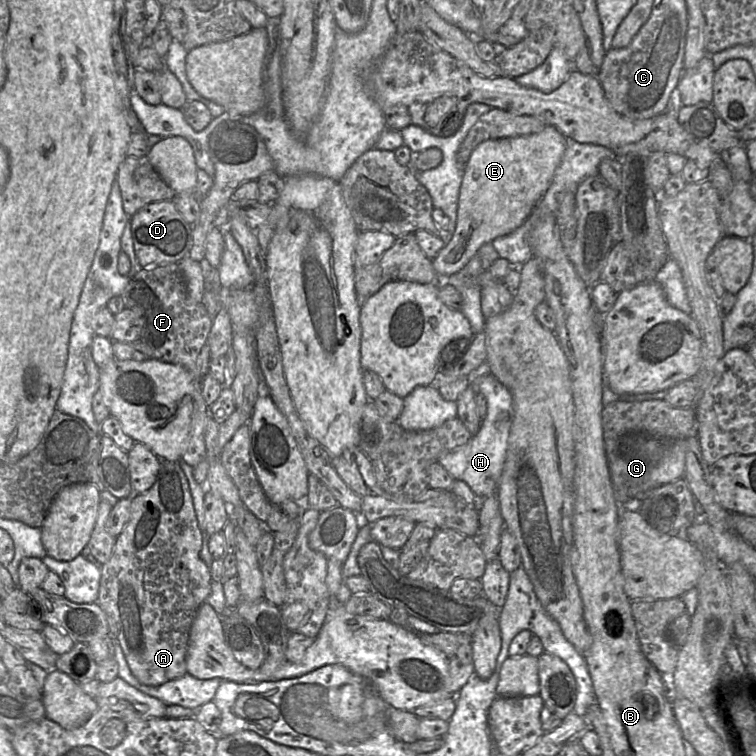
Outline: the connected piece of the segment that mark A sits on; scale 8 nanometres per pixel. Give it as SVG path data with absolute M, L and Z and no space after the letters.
M161 459L160 468L153 486L145 493L133 494L132 496L131 517L122 532L117 536L110 559L101 565L102 574L97 600L97 603L106 614L112 638L120 643L131 672L144 685L159 686L187 673L186 655L190 629L198 608L206 602L211 593L212 577L210 567L201 558L202 543L202 532L196 518L189 483L181 469L180 461Z

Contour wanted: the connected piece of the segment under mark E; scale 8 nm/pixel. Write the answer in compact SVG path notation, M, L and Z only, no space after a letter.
M546 125L540 132L530 135L486 140L474 148L464 167L455 231L450 242L432 259L440 283L462 270L481 246L513 232L526 221L548 190L565 149L566 137L552 125Z

